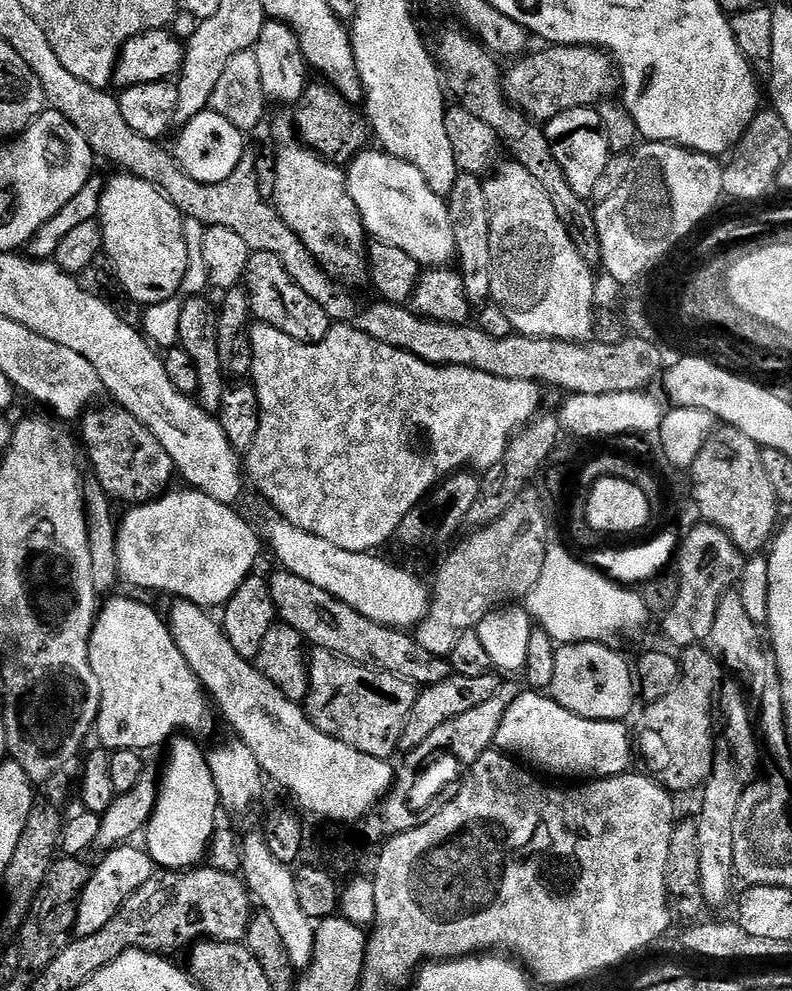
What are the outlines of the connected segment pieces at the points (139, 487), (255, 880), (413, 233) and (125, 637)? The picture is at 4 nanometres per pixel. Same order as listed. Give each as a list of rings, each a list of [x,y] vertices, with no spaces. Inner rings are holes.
[[[89,407],[82,417],[82,444],[86,449],[87,463],[88,460],[92,463],[91,475],[102,482],[102,490],[106,490],[113,501],[125,500],[125,505],[135,506],[157,499],[171,485],[168,483],[172,476],[174,480],[177,475],[170,454],[162,450],[162,442],[158,442],[158,438],[154,438],[154,434],[150,434],[150,430],[142,426],[142,422],[138,422],[138,418],[134,418],[134,414],[125,408],[96,407]]]
[[[263,835],[243,837],[244,867],[242,879],[248,885],[255,903],[274,921],[278,935],[282,938],[282,946],[286,946],[286,954],[297,970],[310,966],[314,954],[314,938],[316,930],[314,921],[302,914],[302,906],[298,902],[298,894],[294,890],[296,881],[293,869],[287,864],[278,862],[274,854],[270,854],[270,846]]]
[[[383,150],[372,151],[358,153],[346,168],[348,193],[350,198],[354,198],[354,206],[358,206],[358,214],[364,223],[365,232],[381,244],[398,246],[398,250],[406,250],[406,254],[410,254],[410,258],[414,258],[422,266],[451,265],[456,255],[456,243],[445,197],[430,190],[426,178],[422,178],[422,174],[414,170],[414,166],[388,155]]]
[[[113,595],[105,605],[101,605],[99,612],[97,613],[97,622],[92,628],[91,638],[88,643],[88,649],[90,650],[90,664],[91,669],[94,670],[95,677],[99,682],[99,714],[96,716],[96,722],[94,725],[95,735],[98,734],[99,740],[97,740],[101,747],[106,748],[108,751],[120,751],[122,749],[130,749],[132,751],[147,752],[161,744],[165,745],[174,735],[179,732],[185,732],[188,734],[196,734],[196,731],[200,735],[206,736],[214,730],[214,718],[210,714],[210,702],[205,694],[203,688],[200,687],[200,682],[190,670],[189,664],[186,662],[185,655],[182,654],[174,642],[172,632],[169,631],[167,621],[148,605],[134,600],[132,598],[126,598],[124,596]]]

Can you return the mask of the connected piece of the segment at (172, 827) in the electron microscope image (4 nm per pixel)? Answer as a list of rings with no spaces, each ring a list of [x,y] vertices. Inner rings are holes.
[[[180,734],[167,745],[168,765],[159,777],[156,805],[148,820],[146,851],[160,870],[187,870],[205,859],[217,830],[216,815],[222,812],[218,788],[205,749],[195,744],[193,737]]]

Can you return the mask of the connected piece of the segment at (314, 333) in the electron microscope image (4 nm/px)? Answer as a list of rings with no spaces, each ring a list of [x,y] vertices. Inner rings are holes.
[[[251,253],[242,284],[247,291],[253,317],[259,323],[274,326],[274,330],[282,330],[282,334],[290,334],[290,338],[298,342],[322,342],[333,326],[334,321],[328,317],[326,310],[322,310],[322,306],[318,306],[318,302],[314,302],[314,298],[305,294],[302,286],[298,286],[298,282],[294,282],[294,278],[286,274],[282,262],[274,258],[274,254]]]

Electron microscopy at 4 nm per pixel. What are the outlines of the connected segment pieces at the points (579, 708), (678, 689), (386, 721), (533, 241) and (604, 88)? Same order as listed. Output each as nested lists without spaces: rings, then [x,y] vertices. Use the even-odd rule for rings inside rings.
[[[586,641],[563,645],[556,653],[554,682],[550,689],[553,700],[563,708],[591,720],[619,720],[632,708],[634,672],[607,643]]]
[[[692,646],[682,656],[682,667],[680,669],[680,681],[674,688],[662,698],[651,701],[648,708],[640,716],[640,725],[634,728],[634,744],[638,749],[638,756],[644,759],[647,775],[651,776],[656,783],[667,788],[673,794],[688,792],[691,788],[699,789],[712,774],[712,711],[714,697],[721,683],[720,670],[722,664],[719,659],[707,647]]]
[[[343,658],[313,659],[308,677],[308,695],[302,701],[302,707],[318,730],[330,734],[335,740],[346,742],[354,750],[362,754],[370,754],[379,760],[388,760],[397,755],[400,746],[400,735],[410,716],[418,695],[417,685],[408,680],[398,678],[389,672],[382,672],[368,667],[366,664],[355,664],[353,660]]]
[[[515,162],[507,163],[501,163],[495,169],[494,174],[489,175],[484,180],[486,202],[490,210],[490,262],[492,263],[492,273],[490,274],[491,303],[496,304],[505,312],[506,317],[512,323],[513,329],[521,336],[541,336],[542,338],[550,338],[551,340],[571,340],[573,342],[587,341],[591,337],[588,335],[592,332],[592,307],[596,304],[596,280],[592,277],[591,270],[588,269],[591,268],[589,261],[582,258],[582,254],[574,246],[574,242],[570,238],[568,227],[560,221],[558,214],[554,214],[554,202],[550,202],[546,190],[542,190],[542,186],[538,186],[538,182],[534,182],[534,178],[530,178],[528,171],[520,164]]]
[[[558,44],[544,46],[541,52],[533,51],[517,59],[512,69],[503,73],[504,95],[513,101],[529,120],[547,122],[560,112],[575,108],[590,108],[615,97],[618,92],[618,76],[614,71],[614,61],[607,52],[599,48],[589,48],[587,44]]]

